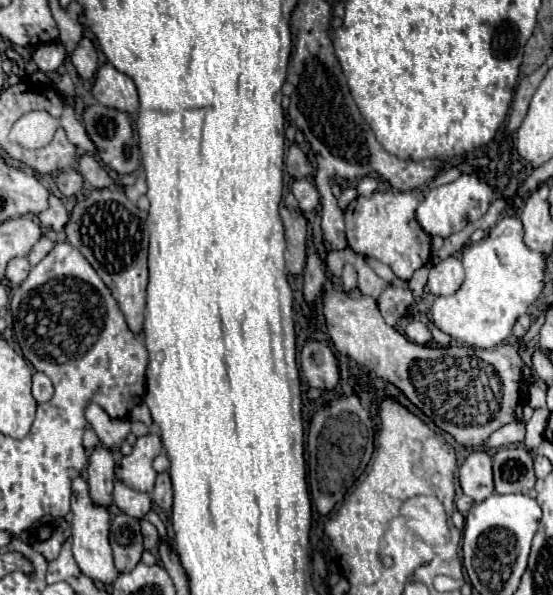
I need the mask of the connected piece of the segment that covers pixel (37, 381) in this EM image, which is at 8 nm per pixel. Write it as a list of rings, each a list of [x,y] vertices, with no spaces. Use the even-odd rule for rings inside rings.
[[[34,372],[34,376],[32,376],[32,396],[36,398],[38,404],[44,404],[54,396],[52,380],[46,374]]]

